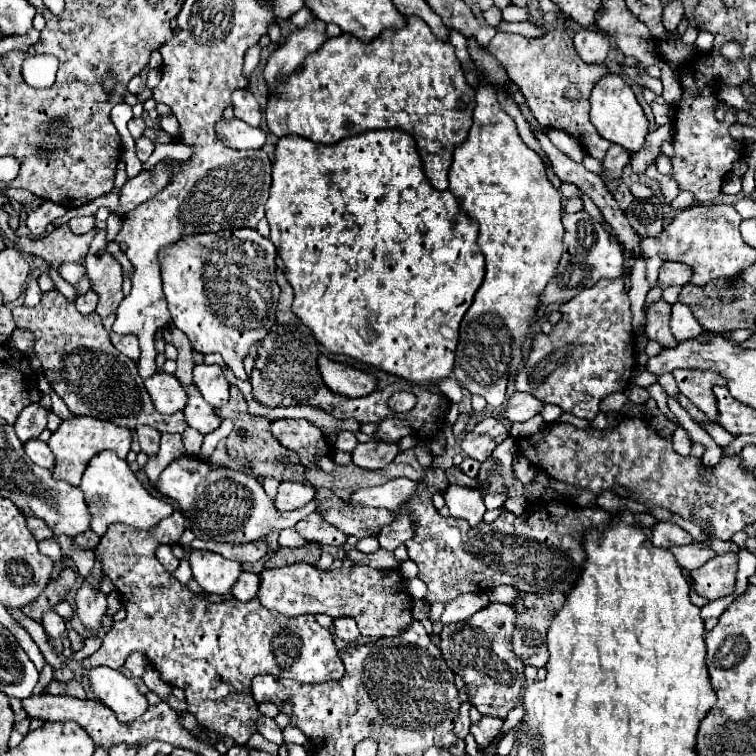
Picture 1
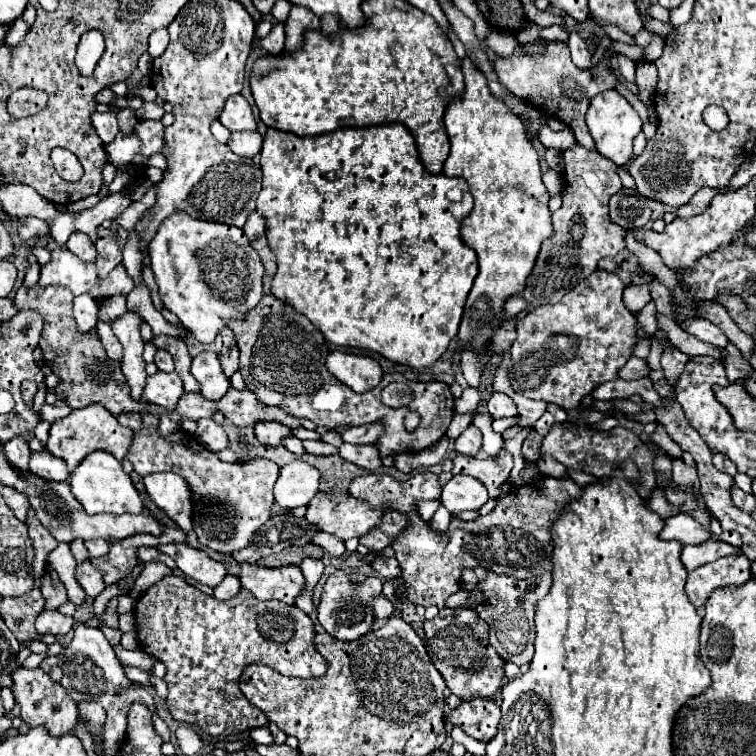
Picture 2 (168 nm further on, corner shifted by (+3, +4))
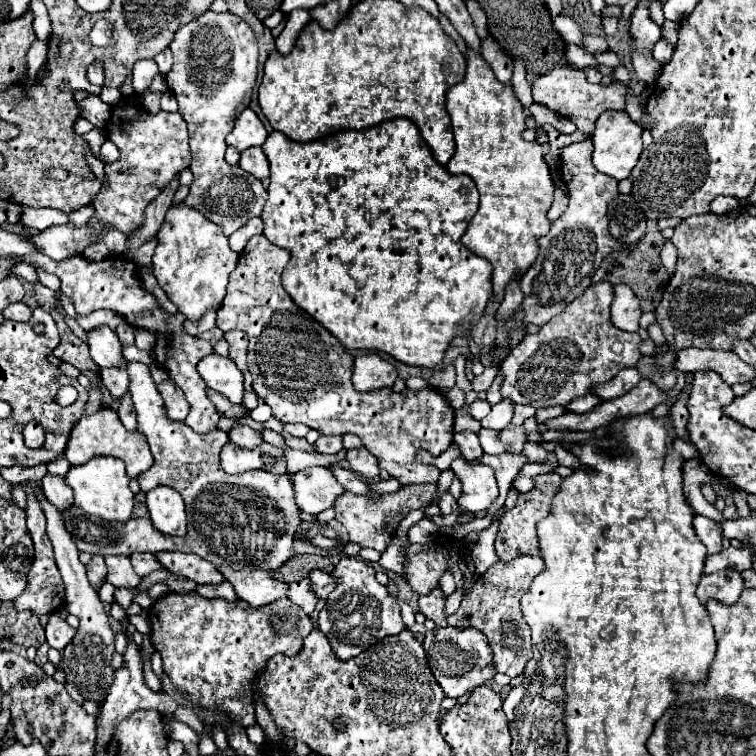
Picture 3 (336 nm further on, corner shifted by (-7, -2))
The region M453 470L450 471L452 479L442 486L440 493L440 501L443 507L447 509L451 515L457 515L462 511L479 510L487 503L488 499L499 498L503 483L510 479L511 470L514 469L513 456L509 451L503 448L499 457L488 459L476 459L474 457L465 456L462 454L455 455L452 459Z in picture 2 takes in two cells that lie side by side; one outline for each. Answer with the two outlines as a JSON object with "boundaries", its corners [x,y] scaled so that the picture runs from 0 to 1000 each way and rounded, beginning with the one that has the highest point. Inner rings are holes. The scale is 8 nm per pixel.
{"boundaries":[[[[667,593],[656,606],[638,608],[630,607],[628,603],[604,601],[598,611],[598,628],[620,628],[634,634],[642,642],[648,660],[653,661],[660,659],[665,639],[675,634],[673,626],[680,620],[679,603]]],[[[608,627],[599,630],[585,643],[581,659],[597,681],[634,675],[648,660],[642,642],[634,634]]]]}

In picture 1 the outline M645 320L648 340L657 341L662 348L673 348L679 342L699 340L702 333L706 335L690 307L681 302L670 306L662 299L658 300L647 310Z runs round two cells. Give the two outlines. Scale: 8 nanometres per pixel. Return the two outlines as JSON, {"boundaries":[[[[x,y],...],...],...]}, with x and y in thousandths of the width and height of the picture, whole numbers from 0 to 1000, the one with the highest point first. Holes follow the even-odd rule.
{"boundaries":[[[[874,396],[858,406],[853,418],[853,443],[857,450],[873,454],[876,460],[890,460],[898,455],[894,446],[888,443],[888,413],[888,405]]],[[[894,399],[888,403],[889,413],[886,418],[886,435],[888,443],[894,446],[896,451],[914,451],[929,448],[934,443],[933,434],[929,434],[926,426],[921,423],[921,419],[915,415],[915,410],[910,403],[905,401]]]]}

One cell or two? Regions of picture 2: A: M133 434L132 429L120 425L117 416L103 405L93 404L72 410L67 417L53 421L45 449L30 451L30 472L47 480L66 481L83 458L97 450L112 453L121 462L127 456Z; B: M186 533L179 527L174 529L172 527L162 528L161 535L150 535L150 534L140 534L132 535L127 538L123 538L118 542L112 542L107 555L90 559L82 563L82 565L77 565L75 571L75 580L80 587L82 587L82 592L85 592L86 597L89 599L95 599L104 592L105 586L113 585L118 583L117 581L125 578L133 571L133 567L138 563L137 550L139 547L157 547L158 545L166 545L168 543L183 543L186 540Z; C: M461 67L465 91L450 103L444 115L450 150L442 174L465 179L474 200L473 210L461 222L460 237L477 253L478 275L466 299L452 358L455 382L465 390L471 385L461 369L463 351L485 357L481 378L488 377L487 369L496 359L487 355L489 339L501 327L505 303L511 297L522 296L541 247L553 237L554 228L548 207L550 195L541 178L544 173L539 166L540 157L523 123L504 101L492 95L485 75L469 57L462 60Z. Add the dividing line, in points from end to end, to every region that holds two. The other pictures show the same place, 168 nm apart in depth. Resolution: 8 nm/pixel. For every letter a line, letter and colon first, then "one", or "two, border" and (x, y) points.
A: two, border (45, 448), (58, 456), (66, 464), (69, 472)
B: two, border (90, 559), (90, 562), (99, 571), (102, 580), (106, 584)
C: one

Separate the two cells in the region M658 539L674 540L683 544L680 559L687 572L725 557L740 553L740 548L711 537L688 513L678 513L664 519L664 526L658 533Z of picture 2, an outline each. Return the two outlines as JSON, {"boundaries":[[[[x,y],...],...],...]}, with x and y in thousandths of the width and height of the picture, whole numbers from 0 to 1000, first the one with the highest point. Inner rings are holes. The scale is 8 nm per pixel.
{"boundaries":[[[[897,679],[878,687],[878,696],[870,705],[870,713],[898,716],[903,721],[926,720],[940,712],[940,705],[931,700],[910,679]]],[[[940,710],[926,720],[903,721],[899,739],[906,753],[909,753],[909,757],[914,757],[917,753],[922,753],[923,749],[931,747],[931,745],[978,731],[978,724],[959,718],[959,716],[954,716],[954,713]]]]}

